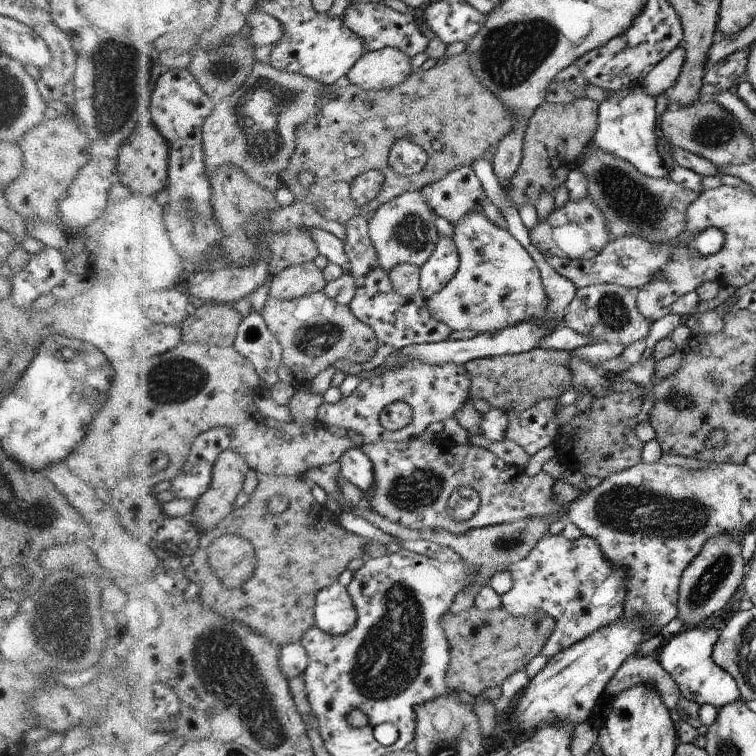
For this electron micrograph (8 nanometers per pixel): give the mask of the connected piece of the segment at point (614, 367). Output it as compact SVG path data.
M569 356L570 362L568 362L568 366L570 366L570 370L572 370L572 388L576 392L577 396L588 396L590 393L594 399L602 398L605 395L609 395L614 393L611 391L609 387L612 383L621 381L620 372L624 372L624 370L628 370L632 364L624 363L621 360L621 356L616 356L616 358L610 358L610 360L606 360L606 362L602 362L602 364L589 363L585 360L582 360L578 357Z

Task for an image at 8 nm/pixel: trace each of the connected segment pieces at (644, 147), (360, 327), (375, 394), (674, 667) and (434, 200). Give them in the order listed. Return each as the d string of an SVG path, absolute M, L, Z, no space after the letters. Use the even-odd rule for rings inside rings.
M643 87L632 90L612 91L610 98L600 102L597 114L597 129L592 144L633 164L644 176L668 178L669 172L664 159L657 150L655 97L644 92Z
M325 290L303 296L302 299L271 297L262 314L283 346L281 380L293 385L294 389L314 384L313 380L320 372L336 366L340 360L367 363L378 354L376 330L362 322L351 306L340 304Z
M402 362L392 368L386 368L384 374L370 376L360 385L360 388L335 404L324 403L319 412L319 422L324 427L337 426L342 430L354 430L363 435L365 444L381 441L400 442L418 438L420 432L426 430L432 422L443 422L454 418L470 399L470 374L464 366L454 362L446 364L424 364L424 362ZM392 402L404 402L412 409L412 421L402 429L388 432L382 424L382 412Z
M711 625L704 628L682 629L658 651L662 668L665 668L666 672L677 681L682 696L700 706L711 704L716 709L741 698L741 689L738 688L737 680L734 680L734 677L713 659L713 648L717 644L720 627L721 625Z
M459 166L420 189L428 206L456 226L468 212L483 212L486 194L471 166Z

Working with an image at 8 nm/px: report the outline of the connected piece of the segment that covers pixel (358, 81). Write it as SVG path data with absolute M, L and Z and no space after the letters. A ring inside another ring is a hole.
M386 47L367 51L350 71L347 82L367 91L390 90L410 78L412 73L410 57L401 49Z

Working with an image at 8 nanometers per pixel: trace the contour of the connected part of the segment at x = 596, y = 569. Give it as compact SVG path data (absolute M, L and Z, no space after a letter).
M562 533L544 536L544 540L540 540L524 560L509 565L507 572L513 577L513 588L501 596L502 609L512 616L542 613L551 616L557 622L554 634L541 651L542 656L556 656L558 652L570 648L572 644L578 644L580 640L586 640L586 636L598 632L598 628L612 624L623 615L628 594L626 570L614 568L610 561L606 560L604 552L600 550L598 541L594 538L583 535L578 540L570 540Z

